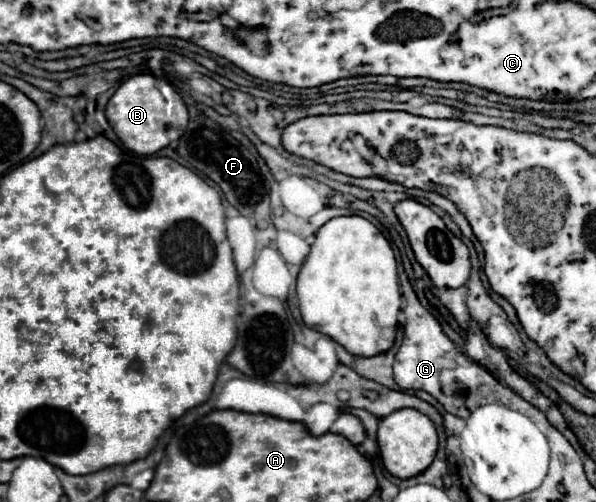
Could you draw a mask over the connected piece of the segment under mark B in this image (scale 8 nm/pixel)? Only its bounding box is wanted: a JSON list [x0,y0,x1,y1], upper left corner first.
[105,74,171,156]

